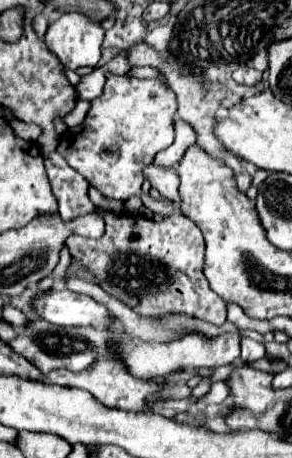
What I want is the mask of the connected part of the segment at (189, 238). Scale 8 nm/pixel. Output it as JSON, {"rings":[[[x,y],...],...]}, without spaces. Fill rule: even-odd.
{"rings":[[[104,210],[102,218],[106,220],[106,234],[98,240],[88,240],[82,236],[72,234],[66,244],[70,254],[82,260],[96,276],[100,278],[98,284],[130,308],[134,308],[142,316],[160,316],[166,312],[184,312],[196,316],[200,320],[212,322],[222,326],[226,322],[226,302],[210,290],[208,280],[204,278],[204,238],[200,228],[182,214],[172,214],[162,222],[154,222],[142,214],[114,214],[112,210]],[[160,270],[166,274],[166,280],[160,284]]]}

